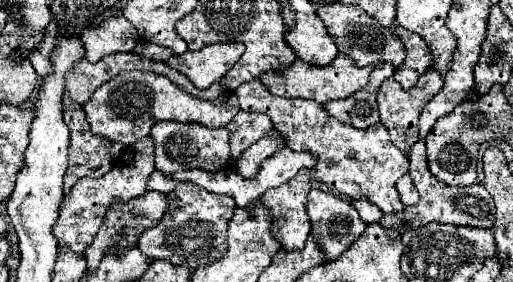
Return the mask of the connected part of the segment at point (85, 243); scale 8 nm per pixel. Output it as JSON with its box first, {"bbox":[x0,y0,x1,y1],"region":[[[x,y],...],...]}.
{"bbox":[52,134,154,256],"region":[[[150,134],[138,142],[134,142],[130,148],[124,148],[122,156],[114,162],[114,168],[102,176],[102,178],[86,178],[78,180],[74,188],[64,196],[60,204],[60,216],[52,228],[56,240],[60,246],[70,248],[72,252],[84,256],[86,248],[92,244],[104,214],[112,208],[114,202],[128,202],[136,196],[142,196],[148,192],[148,180],[154,172],[154,142]]]}

